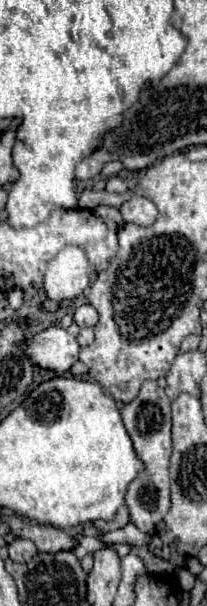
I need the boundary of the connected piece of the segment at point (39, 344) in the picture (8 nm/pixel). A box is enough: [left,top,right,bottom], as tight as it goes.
[23,326,81,374]

